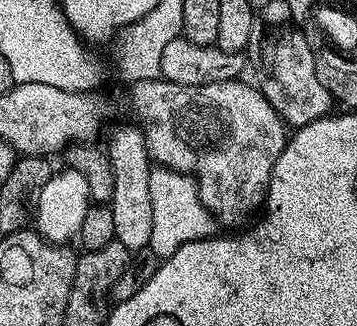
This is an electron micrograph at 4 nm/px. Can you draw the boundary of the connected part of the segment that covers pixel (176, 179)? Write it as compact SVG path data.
M154 168L150 171L152 192L152 240L148 249L159 259L172 257L184 244L204 240L215 233L216 223L198 195L198 184L188 174Z

